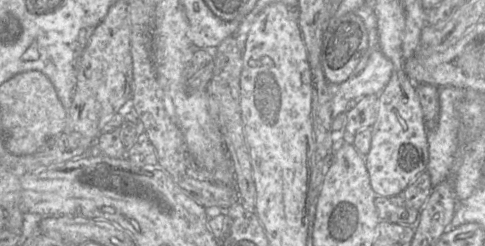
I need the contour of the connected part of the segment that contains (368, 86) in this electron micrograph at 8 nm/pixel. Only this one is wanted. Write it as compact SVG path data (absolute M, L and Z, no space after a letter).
M378 43L371 53L365 68L340 84L328 83L331 95L332 119L347 112L351 99L367 95L379 95L388 84L393 72L392 62L383 54Z

